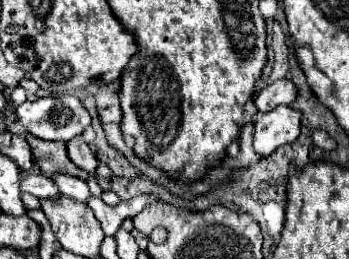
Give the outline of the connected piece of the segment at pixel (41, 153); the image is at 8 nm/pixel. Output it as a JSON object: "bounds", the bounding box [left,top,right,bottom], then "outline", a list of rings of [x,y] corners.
{"bounds":[25,134,87,180],"outline":[[[31,134],[25,136],[29,146],[31,146],[31,152],[33,152],[33,158],[37,160],[41,172],[45,176],[51,176],[55,172],[59,174],[69,174],[69,176],[77,176],[81,180],[87,180],[87,172],[77,168],[69,156],[67,156],[67,150],[65,150],[65,144],[63,142],[47,142],[47,140],[41,140],[41,138],[35,138]]]}

